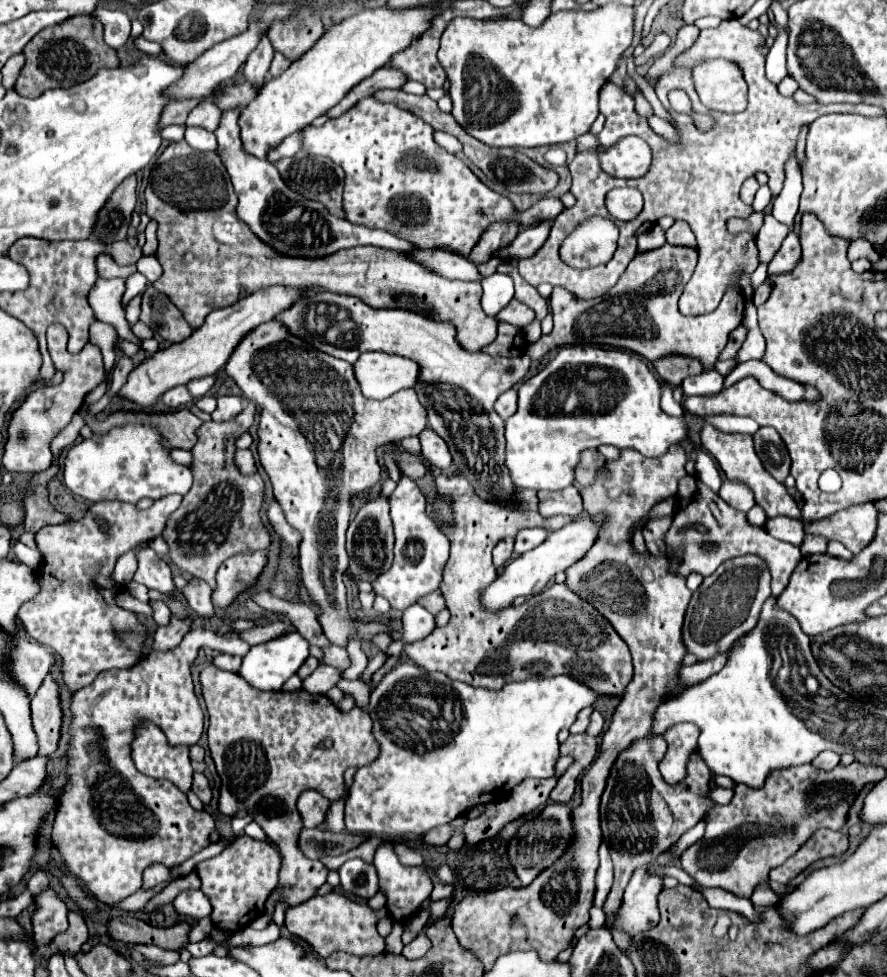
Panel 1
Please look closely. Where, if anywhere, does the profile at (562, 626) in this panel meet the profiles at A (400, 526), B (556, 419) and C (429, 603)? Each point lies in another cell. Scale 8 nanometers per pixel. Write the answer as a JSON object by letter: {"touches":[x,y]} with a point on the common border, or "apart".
{"A":{"touches":[448,557]},"B":{"touches":[527,487]},"C":{"touches":[443,597]}}

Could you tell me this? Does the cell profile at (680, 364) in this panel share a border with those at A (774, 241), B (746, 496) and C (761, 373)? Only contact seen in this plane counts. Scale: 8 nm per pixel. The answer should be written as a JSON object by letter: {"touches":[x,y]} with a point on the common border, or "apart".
{"A":"apart","B":"apart","C":"apart"}

